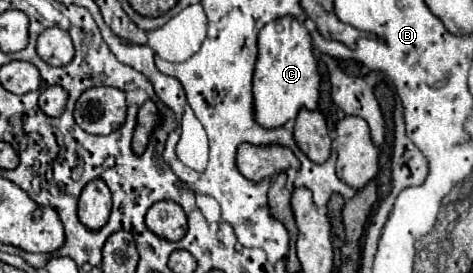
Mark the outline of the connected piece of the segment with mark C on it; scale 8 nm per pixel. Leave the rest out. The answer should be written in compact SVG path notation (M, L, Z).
M281 17L265 25L259 33L259 59L253 77L255 117L259 125L281 127L297 117L301 107L317 109L319 71L313 55L313 41L305 25L293 17Z

